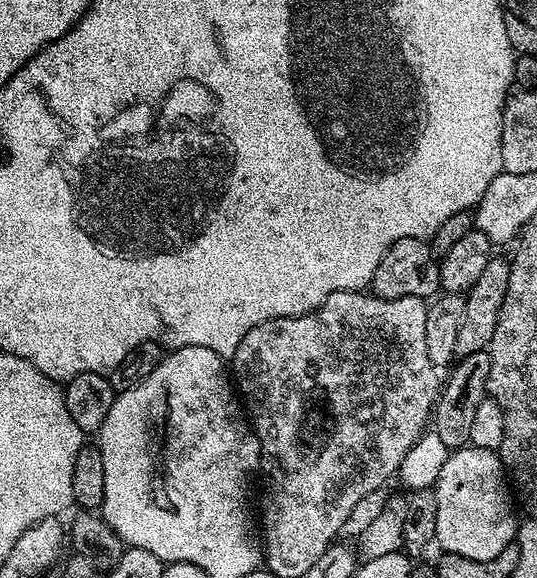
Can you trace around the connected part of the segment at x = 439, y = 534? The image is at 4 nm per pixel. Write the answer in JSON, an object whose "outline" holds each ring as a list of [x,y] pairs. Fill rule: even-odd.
{"outline":[[[474,446],[454,449],[441,466],[433,491],[437,498],[434,543],[447,551],[444,553],[485,562],[498,560],[502,552],[512,547],[517,536],[517,519],[511,509],[513,492],[498,451]]]}

